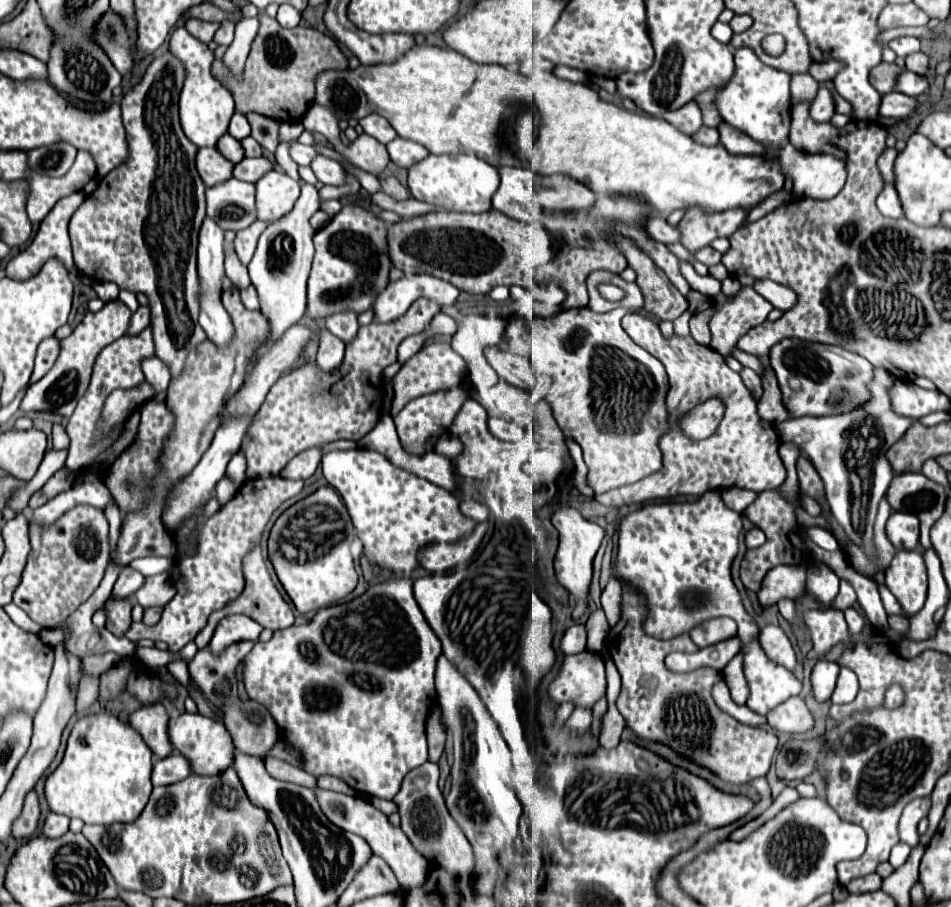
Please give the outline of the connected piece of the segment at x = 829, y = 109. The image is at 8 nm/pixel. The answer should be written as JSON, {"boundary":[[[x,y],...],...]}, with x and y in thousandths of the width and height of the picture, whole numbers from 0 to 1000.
{"boundary":[[[863,94],[859,107],[857,107],[855,116],[853,116],[853,129],[855,129],[857,133],[874,133],[876,125],[878,125],[876,103],[874,103],[868,94]]]}

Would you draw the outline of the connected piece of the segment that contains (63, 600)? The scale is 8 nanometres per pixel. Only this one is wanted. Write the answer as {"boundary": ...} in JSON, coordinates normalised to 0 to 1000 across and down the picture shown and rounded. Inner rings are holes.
{"boundary":[[[79,559],[54,581],[33,577],[30,583],[35,605],[24,638],[14,654],[14,665],[45,693],[58,693],[104,647],[115,619],[115,577],[106,561]]]}

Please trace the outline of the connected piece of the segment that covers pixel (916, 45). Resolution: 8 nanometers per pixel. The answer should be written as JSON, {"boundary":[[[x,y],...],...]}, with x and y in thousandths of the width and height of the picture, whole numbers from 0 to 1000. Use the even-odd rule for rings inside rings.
{"boundary":[[[945,41],[945,43],[935,45],[935,52],[943,58],[943,63],[954,63],[968,54],[968,45],[962,41]]]}

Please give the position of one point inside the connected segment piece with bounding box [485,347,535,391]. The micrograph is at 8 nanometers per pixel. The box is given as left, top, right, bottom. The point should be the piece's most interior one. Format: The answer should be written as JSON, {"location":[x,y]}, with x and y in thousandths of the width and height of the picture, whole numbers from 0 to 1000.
{"location":[543,408]}

